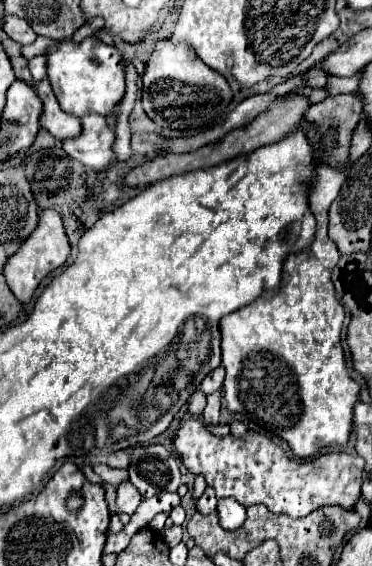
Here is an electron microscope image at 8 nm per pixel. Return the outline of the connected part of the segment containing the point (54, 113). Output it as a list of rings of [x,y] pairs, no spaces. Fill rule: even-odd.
[[[42,79],[34,85],[44,109],[42,109],[42,117],[40,117],[40,125],[44,129],[48,129],[56,141],[68,139],[68,137],[76,137],[80,133],[80,119],[74,115],[68,115],[60,109],[60,105],[56,103],[56,97],[52,95],[52,87],[48,83],[48,79]]]

